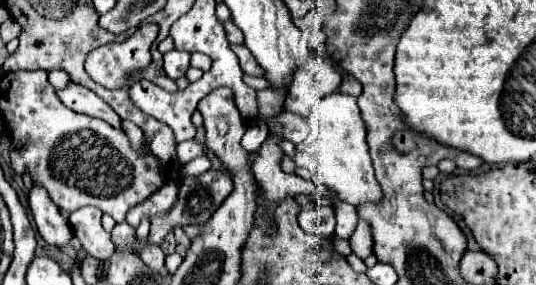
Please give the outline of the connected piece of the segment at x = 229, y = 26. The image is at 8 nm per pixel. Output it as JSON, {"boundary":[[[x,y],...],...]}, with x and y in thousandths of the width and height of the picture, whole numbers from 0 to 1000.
{"boundary":[[[429,70],[416,84],[429,154],[455,154],[451,109]]]}

